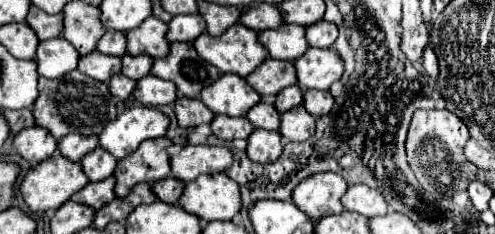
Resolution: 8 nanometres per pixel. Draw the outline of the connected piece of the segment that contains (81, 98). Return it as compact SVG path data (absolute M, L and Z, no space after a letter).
M75 69L61 79L39 79L39 97L33 105L33 115L37 125L49 129L55 139L63 139L69 133L99 135L105 123L117 117L117 111L115 97L109 93L107 83L95 81Z

